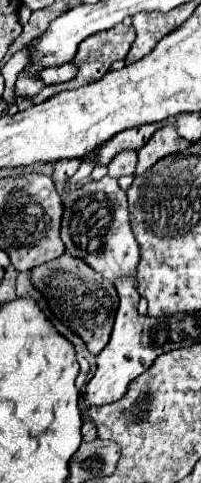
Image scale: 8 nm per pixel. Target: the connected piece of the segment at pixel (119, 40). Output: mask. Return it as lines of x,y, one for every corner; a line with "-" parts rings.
120,23
120,25
116,25
116,27
108,29
108,31
100,31
100,33
96,33
96,35
90,35
88,39
84,39
84,43
80,43
80,47
78,47
78,51
76,51
76,55
74,55
74,59
72,59
72,63
78,67
78,75
76,75
72,81
60,83
60,85
48,85
48,87
44,87
42,91
38,91
36,95
24,95
24,99
28,99
30,103
38,105
38,103
44,103
46,99
58,95
60,91
78,89
78,87
82,87
82,85
88,85
88,83
94,83
94,81
102,79
102,77
108,73
108,69
110,69
110,65
112,65
114,61
126,57
128,49
130,49
132,43
134,43
134,37
136,37
134,27
126,27
124,23

